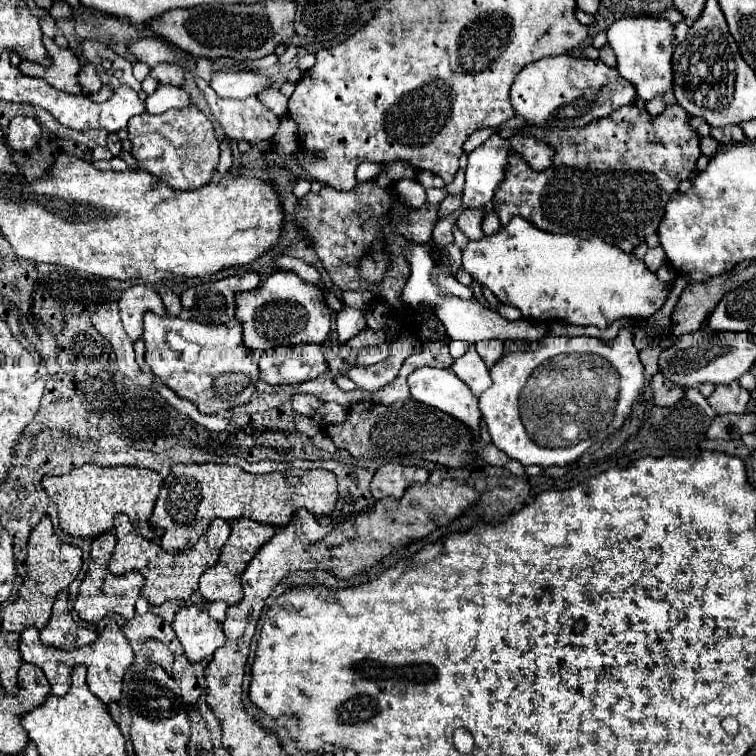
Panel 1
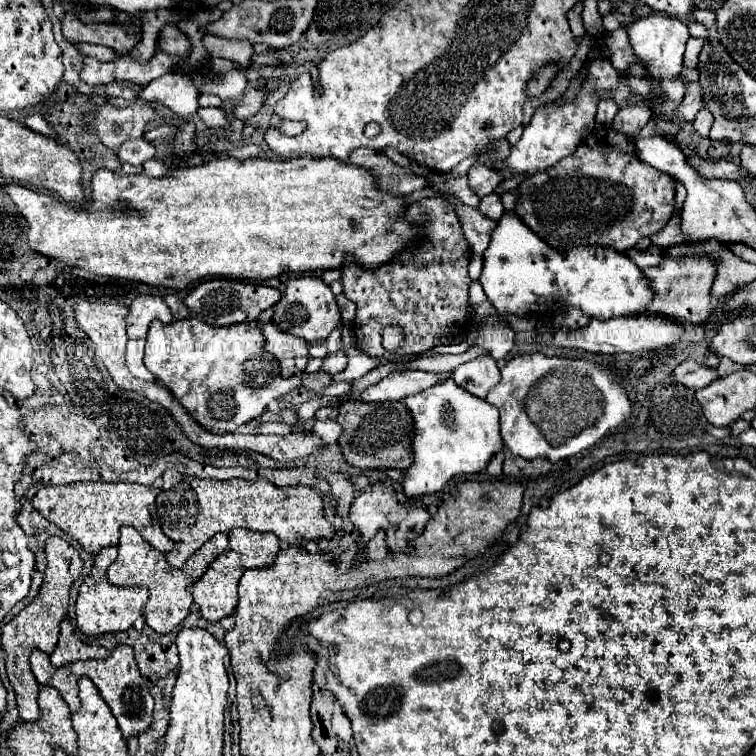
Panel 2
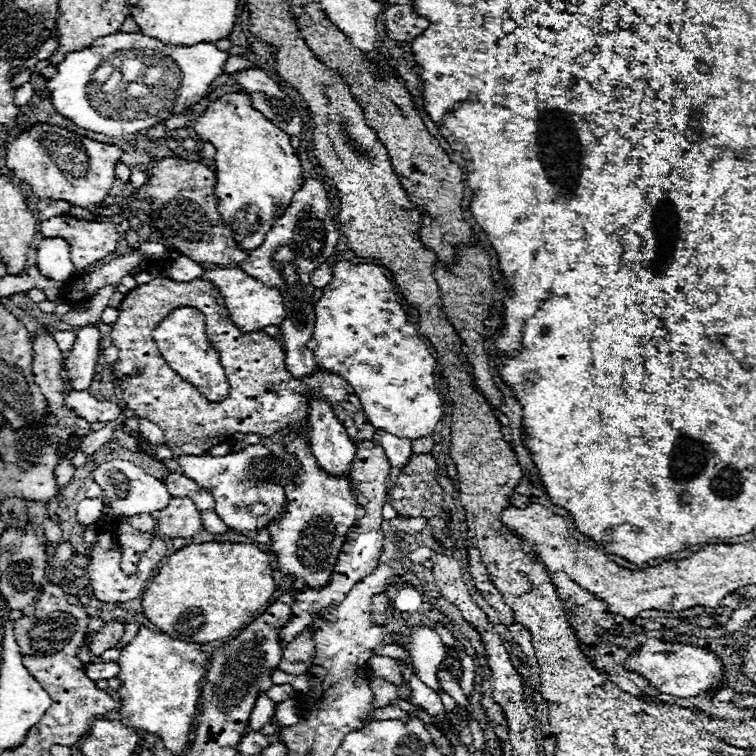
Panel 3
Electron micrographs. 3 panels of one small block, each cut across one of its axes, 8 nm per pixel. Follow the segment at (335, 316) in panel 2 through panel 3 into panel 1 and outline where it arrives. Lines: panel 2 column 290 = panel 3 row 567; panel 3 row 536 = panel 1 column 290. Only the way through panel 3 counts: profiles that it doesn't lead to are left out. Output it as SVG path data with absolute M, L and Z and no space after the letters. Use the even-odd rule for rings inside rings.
M288 270L272 272L262 282L260 290L254 290L252 294L238 294L236 306L236 318L244 328L244 344L254 352L308 342L324 344L332 326L332 312L324 300L322 290Z

